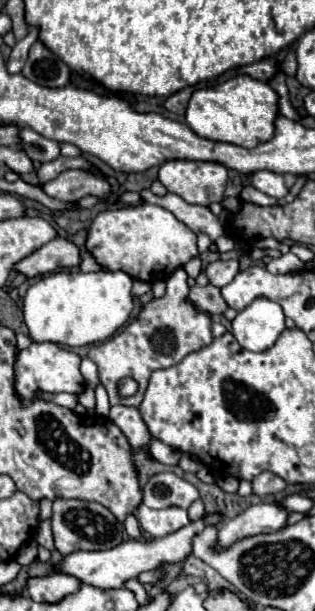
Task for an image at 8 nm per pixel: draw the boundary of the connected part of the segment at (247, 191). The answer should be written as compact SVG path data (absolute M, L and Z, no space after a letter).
M248 185L242 188L240 199L244 202L253 203L259 206L278 205L277 199L260 192L252 185Z

